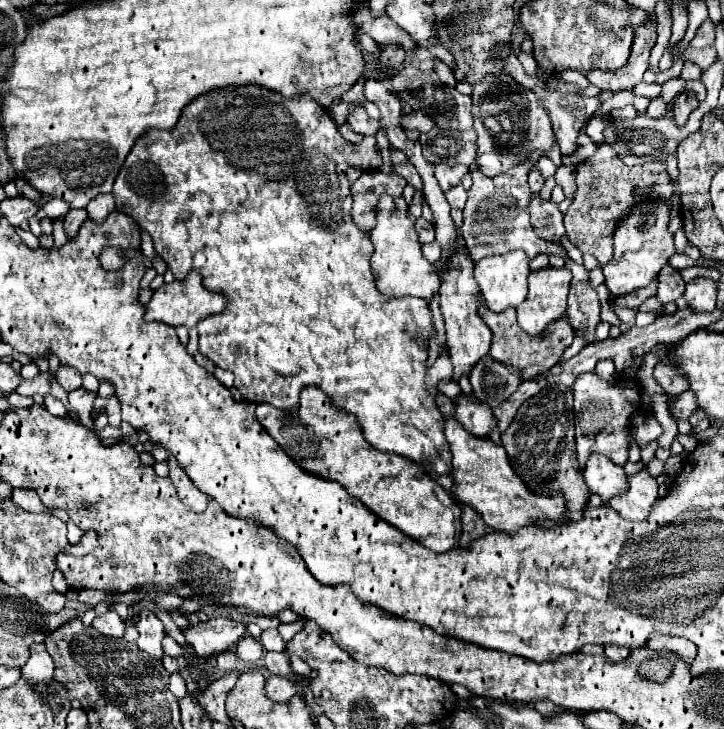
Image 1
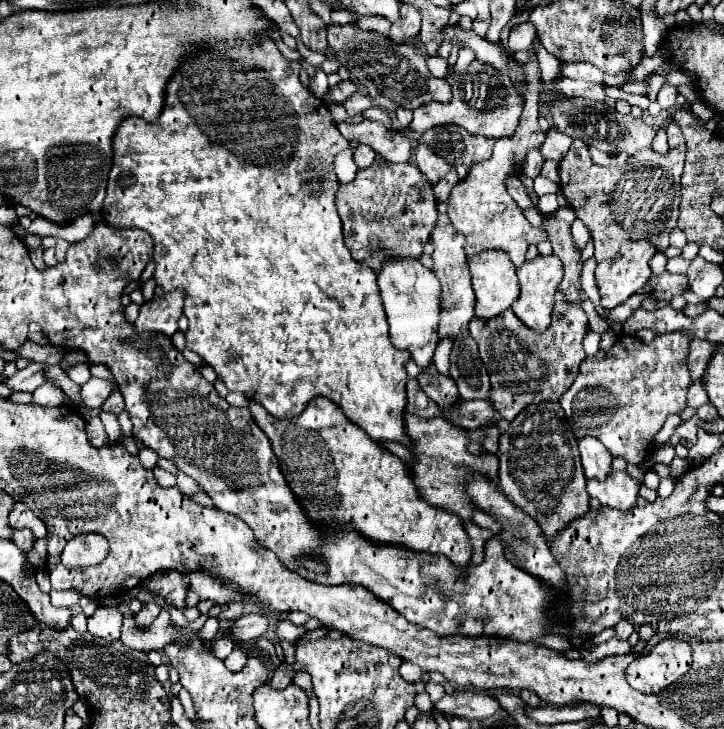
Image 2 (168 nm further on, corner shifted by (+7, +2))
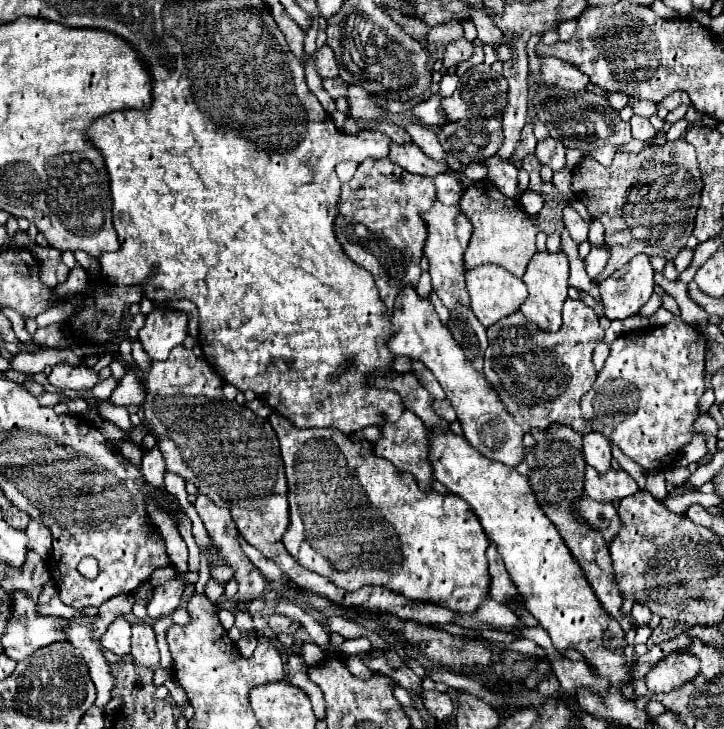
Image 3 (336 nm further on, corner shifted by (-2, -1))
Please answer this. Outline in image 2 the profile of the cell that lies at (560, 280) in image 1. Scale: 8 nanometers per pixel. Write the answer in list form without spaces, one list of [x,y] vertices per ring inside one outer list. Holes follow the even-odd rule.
[[[537,256],[533,260],[527,260],[521,268],[517,268],[517,276],[521,282],[521,294],[519,294],[519,300],[515,300],[515,304],[511,306],[513,312],[531,330],[535,330],[535,332],[547,330],[547,326],[551,324],[553,296],[555,296],[557,286],[561,284],[561,278],[563,278],[561,260],[557,256]]]

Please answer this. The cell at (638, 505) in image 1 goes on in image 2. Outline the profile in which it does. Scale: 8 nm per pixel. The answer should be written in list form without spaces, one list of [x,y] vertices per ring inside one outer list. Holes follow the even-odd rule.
[[[611,470],[605,480],[587,480],[587,492],[603,506],[611,506],[625,512],[633,508],[639,496],[639,482],[633,480],[627,472]]]

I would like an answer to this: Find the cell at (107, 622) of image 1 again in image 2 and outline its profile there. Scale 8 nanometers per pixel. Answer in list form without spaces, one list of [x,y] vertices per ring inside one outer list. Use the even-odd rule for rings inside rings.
[[[97,608],[95,614],[89,618],[89,632],[99,636],[107,642],[119,640],[123,614],[117,608]]]

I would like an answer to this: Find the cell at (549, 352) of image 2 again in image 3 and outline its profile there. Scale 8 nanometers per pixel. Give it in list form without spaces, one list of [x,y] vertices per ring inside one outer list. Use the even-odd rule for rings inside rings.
[[[566,299],[564,309],[562,309],[564,323],[560,331],[556,333],[546,333],[538,327],[526,325],[510,325],[510,321],[500,321],[488,329],[488,351],[484,355],[484,375],[486,381],[490,381],[492,389],[498,393],[500,401],[506,405],[508,413],[514,417],[516,423],[524,425],[528,423],[532,429],[546,429],[550,423],[566,423],[580,431],[582,435],[590,433],[588,421],[580,415],[580,397],[592,389],[594,379],[596,379],[596,369],[592,363],[592,351],[596,343],[604,337],[604,331],[598,325],[598,315],[594,313],[592,307],[588,307],[584,301],[576,299]]]

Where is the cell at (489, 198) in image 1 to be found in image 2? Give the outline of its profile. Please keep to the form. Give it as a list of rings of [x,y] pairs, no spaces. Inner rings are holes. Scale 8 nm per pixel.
[[[531,46],[529,50],[529,62],[527,62],[527,72],[525,78],[531,80],[531,86],[527,88],[525,100],[523,100],[523,114],[519,120],[519,126],[511,138],[499,138],[493,156],[487,162],[475,164],[469,168],[469,174],[465,180],[461,180],[453,190],[451,198],[447,202],[447,216],[453,222],[455,230],[465,234],[465,254],[475,256],[483,250],[505,250],[515,266],[521,266],[525,262],[525,252],[529,244],[539,244],[547,240],[547,232],[543,228],[533,228],[519,206],[515,206],[515,200],[507,194],[505,190],[505,178],[509,174],[517,174],[513,170],[513,158],[523,160],[527,150],[533,146],[539,146],[545,142],[545,134],[541,132],[537,124],[537,114],[539,114],[539,86],[535,82],[541,82],[541,70],[539,70],[539,60],[537,60],[537,50]]]

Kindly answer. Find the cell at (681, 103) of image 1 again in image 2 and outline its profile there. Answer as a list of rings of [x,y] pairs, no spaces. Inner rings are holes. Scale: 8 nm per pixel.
[[[671,122],[667,126],[667,134],[671,140],[679,140],[679,142],[669,142],[669,152],[665,156],[653,152],[651,148],[643,148],[637,150],[635,156],[631,156],[631,162],[627,162],[621,168],[603,168],[603,166],[595,166],[591,162],[589,156],[589,146],[583,140],[573,140],[571,150],[567,152],[567,156],[561,160],[559,164],[559,178],[561,178],[561,190],[567,198],[567,202],[571,204],[571,208],[575,210],[577,218],[585,222],[585,226],[591,230],[591,236],[595,240],[595,260],[603,262],[603,260],[613,260],[619,252],[619,246],[623,242],[629,240],[637,240],[637,238],[647,238],[659,252],[665,252],[669,246],[669,234],[677,228],[677,220],[679,220],[679,176],[683,170],[683,162],[685,162],[685,140],[683,134],[679,130],[679,126],[675,122]]]

